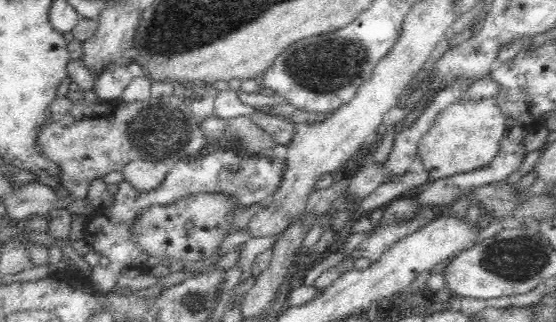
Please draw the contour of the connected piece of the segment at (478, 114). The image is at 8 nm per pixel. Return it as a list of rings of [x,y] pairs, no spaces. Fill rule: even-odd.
[[[491,97],[478,102],[456,101],[437,113],[417,146],[418,158],[424,165],[429,182],[478,170],[492,162],[499,151],[505,121]]]

